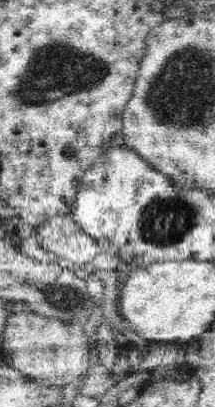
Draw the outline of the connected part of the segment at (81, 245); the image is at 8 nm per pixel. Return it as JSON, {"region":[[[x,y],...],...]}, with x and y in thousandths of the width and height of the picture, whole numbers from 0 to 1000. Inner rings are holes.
{"region":[[[321,528],[251,533],[172,555],[163,582],[209,617],[247,622],[307,649],[330,641],[330,656],[335,646],[414,646],[460,617],[442,587],[372,568]]]}

